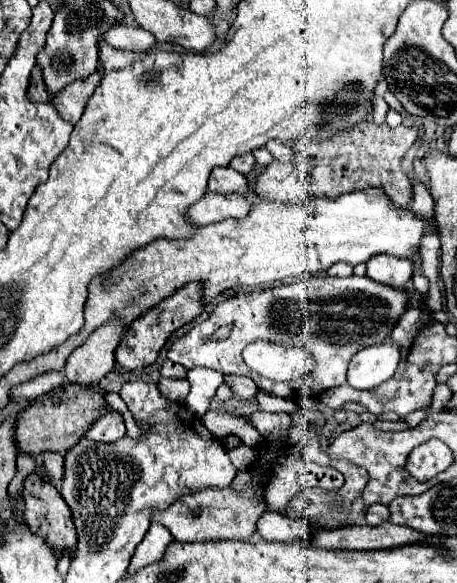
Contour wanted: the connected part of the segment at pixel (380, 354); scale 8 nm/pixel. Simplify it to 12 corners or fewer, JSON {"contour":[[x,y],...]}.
{"contour":[[389,337],[351,359],[347,383],[373,389],[393,377],[399,349]]}

